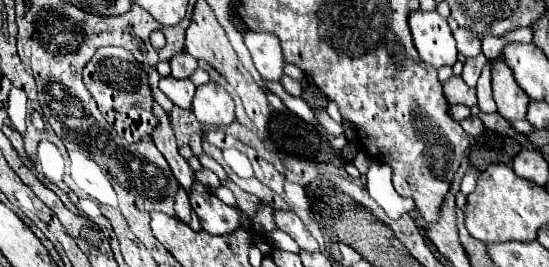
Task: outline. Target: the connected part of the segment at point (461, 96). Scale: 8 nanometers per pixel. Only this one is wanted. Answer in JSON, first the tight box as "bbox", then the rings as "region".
{"bbox":[444,75,476,107],"region":[[[452,75],[444,83],[444,95],[450,105],[456,105],[456,103],[462,103],[466,107],[476,105],[476,91],[472,87],[468,87],[460,75]]]}

